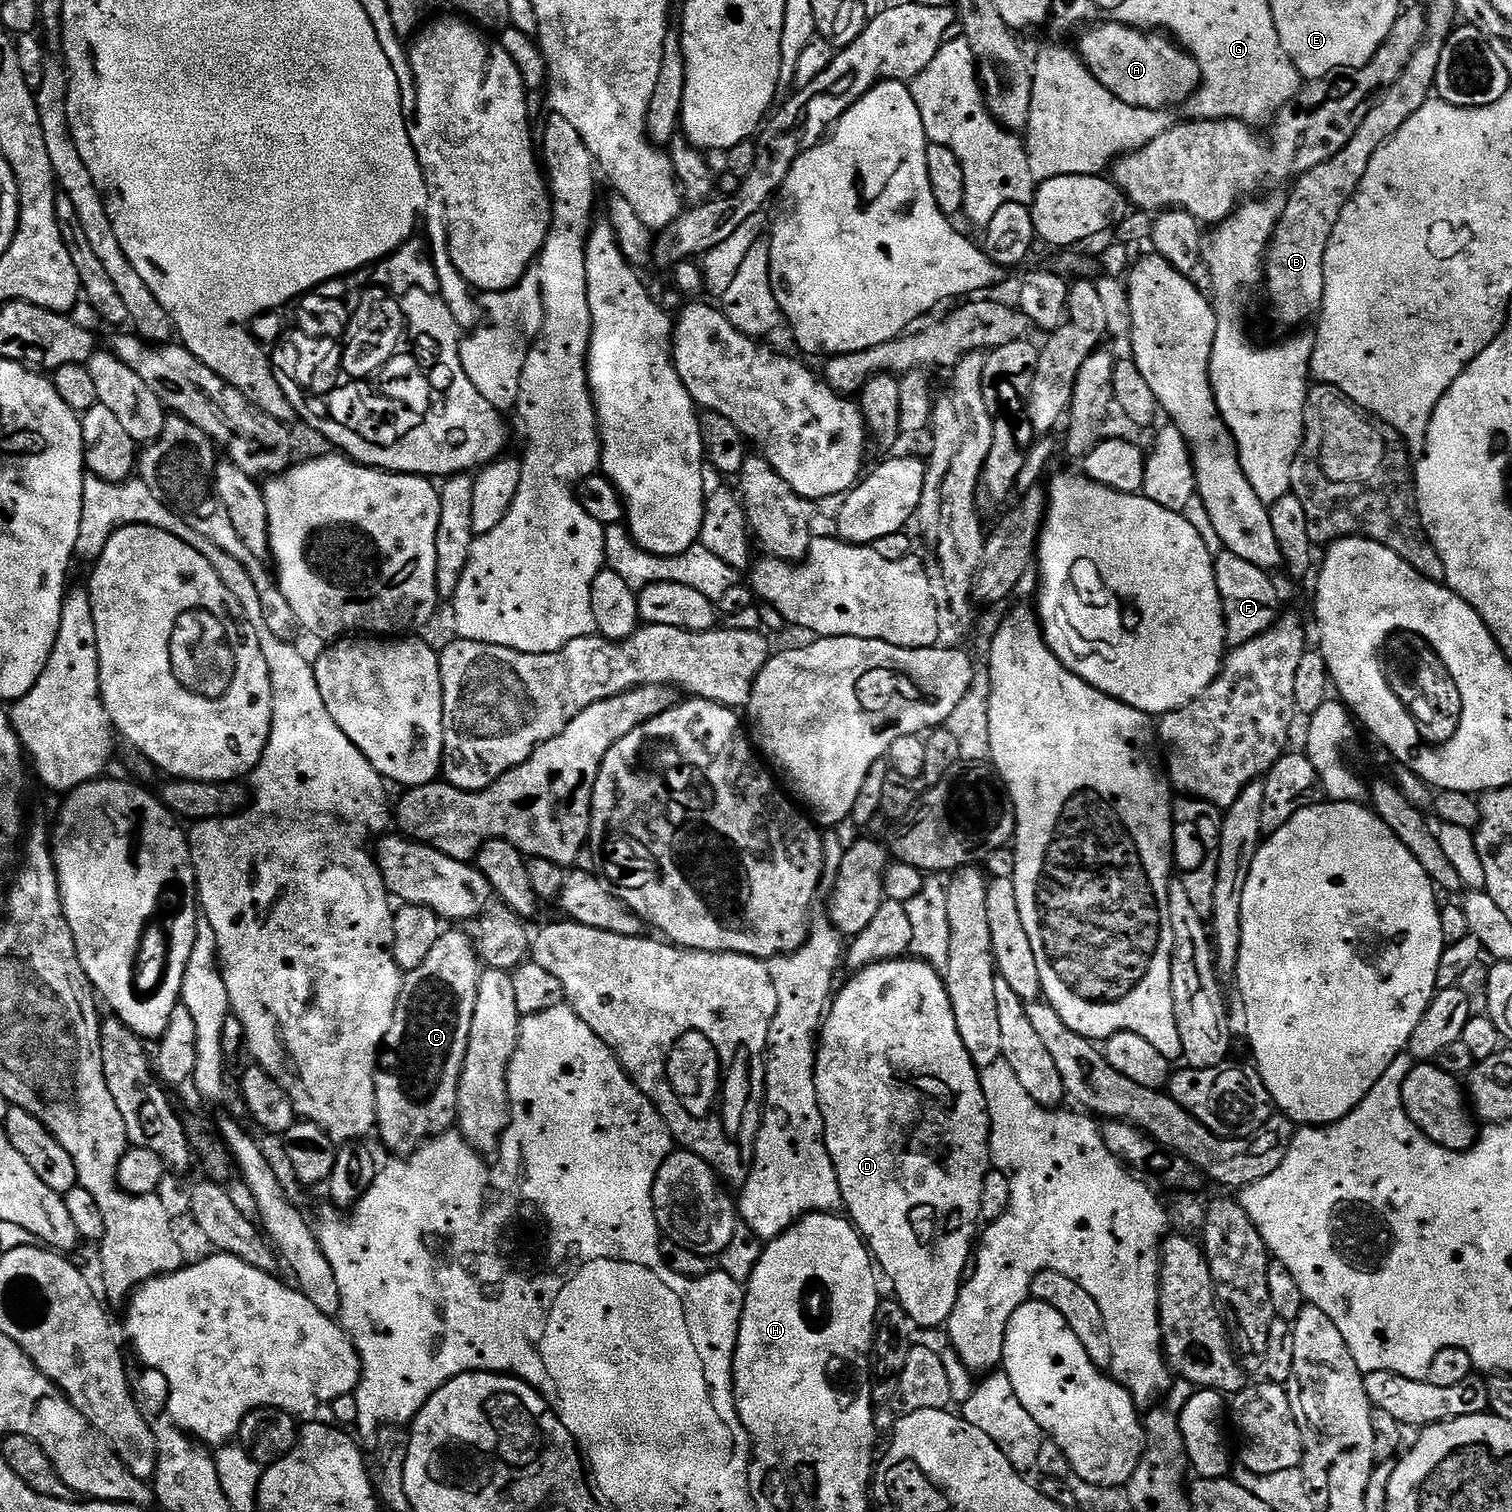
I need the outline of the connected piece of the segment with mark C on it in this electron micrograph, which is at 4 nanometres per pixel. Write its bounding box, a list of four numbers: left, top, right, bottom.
[375,931,482,1154]

